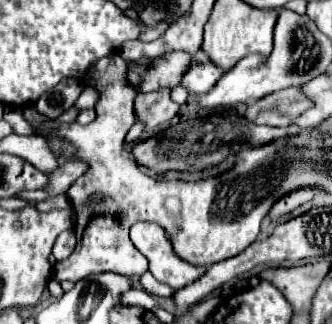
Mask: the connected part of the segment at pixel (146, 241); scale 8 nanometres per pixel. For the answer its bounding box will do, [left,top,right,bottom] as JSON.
[131,223,205,289]

